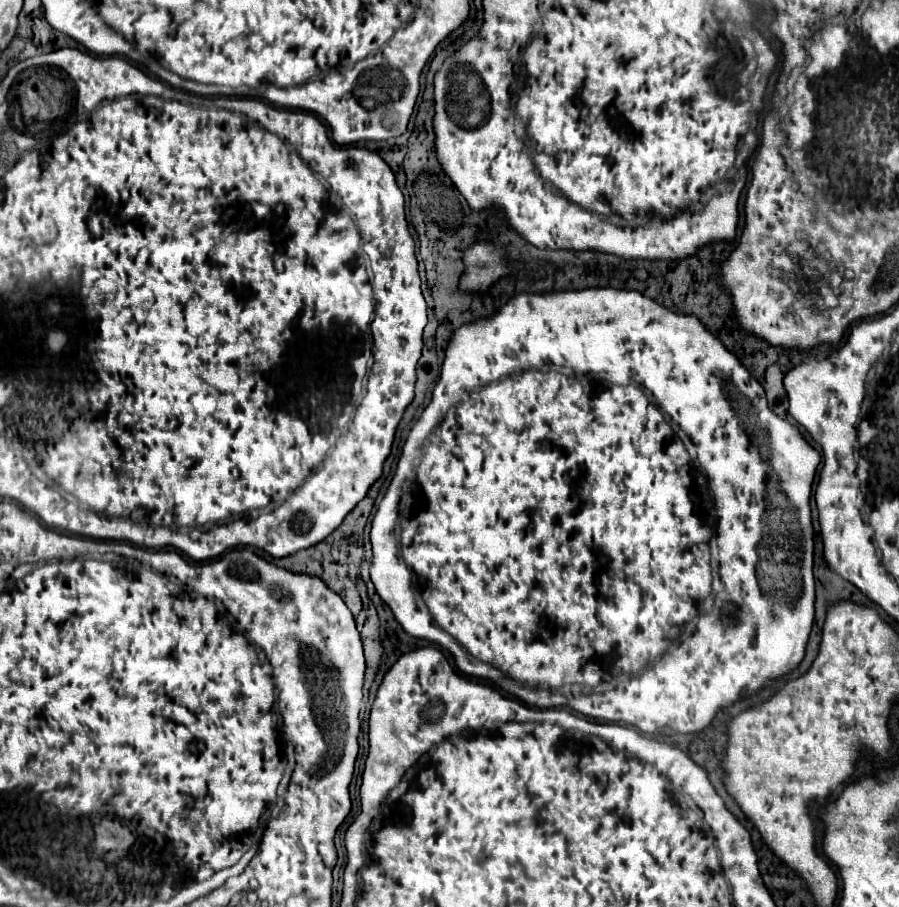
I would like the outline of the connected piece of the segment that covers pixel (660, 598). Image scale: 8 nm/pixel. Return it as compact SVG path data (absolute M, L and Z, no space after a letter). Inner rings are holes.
M586 288L586 290L572 290L572 292L552 292L552 294L518 294L518 296L514 296L514 298L512 298L512 300L510 300L510 302L508 302L508 304L504 304L504 306L502 306L502 308L500 308L500 310L498 310L498 314L496 314L496 316L492 316L492 318L488 318L488 320L478 320L478 322L472 322L472 324L466 324L466 326L462 326L462 328L458 328L458 330L456 330L456 332L454 332L454 336L452 336L452 340L450 340L450 344L448 344L448 350L446 350L446 360L444 360L444 364L442 364L442 370L440 370L440 378L438 378L438 384L436 384L436 388L434 388L434 392L432 392L432 400L430 400L430 404L428 404L428 406L426 406L426 408L424 408L424 412L422 412L422 416L420 416L420 420L418 420L418 422L416 422L416 426L414 426L414 428L412 428L412 430L410 430L410 434L408 434L408 440L406 440L406 444L404 444L404 454L402 454L402 458L400 458L400 462L402 462L402 468L398 468L398 472L396 472L396 474L394 474L394 478L392 478L392 482L390 482L390 486L388 486L388 490L386 490L386 494L384 494L384 498L382 498L382 502L380 502L380 506L378 506L378 510L376 510L376 514L374 514L374 520L372 520L372 530L370 530L370 542L372 542L372 552L374 552L374 556L372 556L372 568L370 568L370 576L372 576L372 582L374 582L374 586L376 586L376 592L378 592L378 596L380 596L380 598L382 598L382 600L384 600L384 602L386 602L386 604L388 604L388 606L390 606L390 610L392 610L392 612L394 612L394 616L396 616L396 620L398 620L398 622L400 622L400 624L402 624L402 628L404 628L404 630L406 630L406 632L408 632L408 634L410 634L410 636L414 636L414 638L424 638L424 640L430 640L430 642L434 642L434 644L440 644L440 646L442 646L442 648L446 648L446 650L448 650L448 652L450 652L450 654L452 654L452 656L454 656L454 660L456 660L456 666L458 666L458 668L460 668L460 670L462 670L462 672L466 672L466 674L470 674L470 676L478 676L478 678L484 678L484 680L490 680L490 682L492 682L492 684L496 684L496 686L500 686L500 688L502 688L502 690L506 690L506 692L510 692L510 694L514 694L514 696L518 696L518 698L520 698L520 700L522 700L522 702L526 702L526 704L530 704L530 706L538 706L538 708L554 708L554 706L558 706L558 698L560 698L560 696L558 696L558 692L556 692L556 690L550 690L550 688L560 688L560 686L564 686L564 684L572 684L572 686L570 686L570 694L566 694L566 704L568 704L568 706L570 706L570 708L572 708L572 710L574 710L574 712L580 712L580 714L584 714L584 716L588 716L588 718L594 718L594 720L602 720L602 722L624 722L624 724L632 724L632 726L636 726L636 728L638 728L638 730L642 730L642 732L646 732L646 734L656 734L656 732L660 732L660 730L662 730L662 728L664 728L664 726L668 726L668 728L670 728L670 730L674 730L674 732L698 732L698 730L702 730L702 728L706 728L706 726L708 726L708 724L710 724L710 722L712 722L712 718L714 718L714 714L716 714L716 710L718 710L718 708L722 708L722 706L728 706L728 704L732 704L732 702L734 702L734 700L738 700L738 698L740 698L740 696L746 696L746 694L754 694L754 692L758 692L758 690L760 690L760 688L762 688L762 686L764 686L764 684L768 684L768 682L770 682L770 680L776 680L776 678L778 678L778 676L784 676L784 674L788 674L788 672L790 672L790 670L794 670L794 668L796 668L796 666L798 666L798 664L800 664L800 660L802 660L802 658L804 658L804 650L806 650L806 642L808 642L808 634L810 634L810 628L812 628L812 622L814 622L814 574L812 574L812 556L814 556L814 530L812 530L812 520L810 520L810 492L812 492L812 482L814 482L814 476L816 476L816 468L818 468L818 464L820 464L820 454L818 454L818 450L814 450L814 448L812 448L812 446L810 446L810 444L808 444L808 442L806 442L806 440L804 440L804 438L802 438L802 436L800 436L800 432L798 432L798 428L796 428L796 426L792 426L792 424L790 424L790 422L786 422L786 420L782 420L782 418L778 418L778 416L776 416L776 414L774 414L774 412L772 412L772 410L770 410L770 408L768 408L768 404L766 404L766 396L764 396L764 390L762 390L762 386L760 386L760 384L758 384L758 382L756 382L756 378L752 378L752 376L750 376L750 372L748 372L748 370L746 370L746 368L744 368L744 366L742 366L742 364L740 364L740 360L738 360L738 358L736 358L736 356L734 356L734 354L732 354L732 352L728 352L728 350L726 350L726 348L724 348L724 346L722 346L722 342L720 342L720 340L718 340L718 338L716 338L716 336L712 336L712 334L710 334L710 332L708 332L708 330L706 330L706 328L704 328L704 326L702 326L702 324L700 324L700 322L698 322L698 320L696 320L696 318L694 318L694 316L680 316L680 314L674 314L674 312L670 312L670 310L668 310L668 308L664 308L664 306L660 306L660 304L658 304L658 302L654 302L654 300L650 300L650 298L646 298L646 296L642 296L642 294L640 294L640 292L628 292L628 290L614 290L614 288ZM546 364L554 364L554 366L564 366L564 368L570 368L570 370L572 370L572 372L574 372L574 374L576 374L576 376L574 376L574 374L570 374L570 376L568 376L568 374L562 374L562 372L538 372L538 370L542 370L542 366L546 366ZM644 390L646 390L646 392L650 392L650 394L652 394L652 396L654 396L654 400L656 400L656 404L658 404L658 406L660 406L660 408L662 408L662 410L664 410L664 412L666 412L666 414L668 414L668 416L670 416L670 418L674 418L674 422L676 422L676 424L678 424L678 426L680 426L680 428L688 428L688 438L690 438L690 440L692 440L692 444L694 444L694 448L696 448L696 454L698 454L698 462L700 462L700 464L702 464L702 468L704 468L704 470L706 470L706 474L708 474L708 476L710 476L710 482L708 482L708 488L710 488L710 492L712 492L712 495L714 495L714 500L716 500L716 514L717 514L717 517L718 517L718 518L717 518L717 525L716 525L716 528L715 528L715 534L716 534L716 537L714 537L714 536L713 536L713 538L712 538L712 539L711 539L711 541L710 541L710 542L709 542L709 548L710 548L710 554L708 554L708 512L706 512L706 510L704 510L704 512L702 512L702 508L700 508L700 502L702 502L702 500L700 500L700 498L698 498L698 492L696 492L696 486L694 486L694 478L692 478L692 474L690 474L690 466L688 466L688 464L690 464L690 456L688 456L688 452L686 452L686 450L684 450L684 444L682 444L682 442L680 442L680 440L678 440L678 438L676 438L676 436L674 436L674 432L672 432L672 428L670 428L670 424L666 424L666 422L664 422L664 418L662 418L662 414L660 414L660 410L658 410L658 408L656 408L656 406L654 406L654 404L650 404L650 400L648 400L648 396L646 396L646 394L644 394ZM746 404L748 404L748 406L750 406L750 408L752 408L752 412L754 412L754 414L756 414L756 420L758 420L758 422L760 422L760 426L766 426L766 432L768 432L768 438L770 438L770 454L768 454L768 458L762 458L762 456L760 456L760 452L758 452L758 448L756 448L756 446L752 446L752 444L750 444L750 436L748 436L748 430L746 430L746 424L744 424L744 420L742 420L742 418L740 418L740 410L746 410ZM440 422L442 422L442 426L440 426L440 430L438 430L438 432L436 432L436 434L434 434L434 436L432 436L432 438L430 438L430 434L432 434L432 430L434 430L434 424L440 424ZM414 468L416 468L416 472L418 472L418 480L416 480L416 484L414 484L414 486L412 486L412 488L410 488L410 490L408 490L408 492L406 492L406 494L404 494L404 512L402 512L402 520L400 520L400 528L402 528L402 534L400 534L400 536L402 536L402 558L404 558L404 560L402 560L402 558L400 558L400 546L396 546L396 518L400 518L400 506L402 506L402 484L404 484L404 482L406 482L406 480L414 480L414 478L416 478L416 474L414 474ZM768 472L772 472L772 478L780 478L780 486L784 486L784 494L788 494L788 498L792 498L792 502L796 502L796 512L800 512L800 514L796 514L796 512L794 512L794 506L792 506L792 502L788 502L788 500L786 500L786 496L784 496L784 494L778 494L778 498L776 498L776 500L772 500L772 502L768 502L768 490L764 490L764 478L768 478ZM764 502L768 502L768 508L766 508L766 526L764 526L764 534L762 534L762 540L760 540L760 522L764 522ZM802 546L804 546L804 594L802 594ZM710 555L711 555L711 565L712 565L712 566L713 566L713 567L712 567L712 569L713 569L713 583L712 583L712 600L714 600L714 606L712 606L712 610L710 610L710 612L702 612L702 614L700 614L700 618L698 618L698 624L696 624L696 630L694 630L694 632L692 632L692 634L690 634L690 636L688 636L688 638L687 638L687 639L686 639L686 640L682 640L682 641L681 641L681 642L680 642L680 643L681 643L681 644L678 644L678 645L677 645L677 646L675 646L675 647L674 647L674 646L673 646L673 648L671 648L671 649L670 649L670 650L668 650L668 651L667 651L667 652L666 652L666 654L664 654L664 656L662 656L662 652L664 652L664 650L666 650L666 648L668 648L668 644L670 644L670 642L672 642L672 640L674 640L674 638L676 638L676 636L678 636L678 634L680 634L680 628L682 628L682 626L684 626L684 624L686 624L686 622L688 622L688 620L692 620L692 618L696 618L696 614L698 614L698 612L696 612L696 602L698 602L698 600L700 600L700 598L704 598L704 596L706 596L706 594L710 594L710 580L712 580L712 576L710 576L710 566L708 566L708 562L710 562ZM798 594L800 594L800 602L796 602L796 606L792 606L792 610L788 610L788 606L772 606L772 600L774 600L774 602L792 602L792 600L794 600L794 598L796 598L796 596L798 596ZM622 654L638 654L638 656L636 656L636 660L632 660L632 658L630 658L630 660L620 660L620 656L622 656ZM614 666L616 666L616 668L618 668L618 672L638 672L638 670L644 670L644 672L640 672L640 674L630 674L630 676L628 676L628 678L624 678L624 680L620 680L620 682L618 682L618 684L616 684L616 688L614 688L614 690L608 690L608 692L582 692L582 688L580 688L580 684L574 684L574 682L584 682L584 684L588 684L588 686L596 686L596 684L600 684L600 680L602 680L602 678L604 678L604 674L606 674L606 672L608 672L608 670L612 670L612 668L614 668Z

